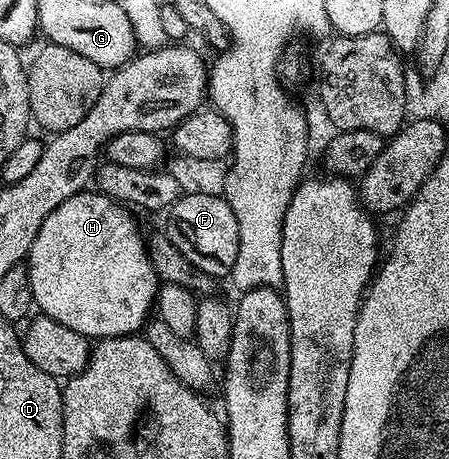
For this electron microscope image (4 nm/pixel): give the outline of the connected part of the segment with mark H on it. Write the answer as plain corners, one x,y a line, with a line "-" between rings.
96,190
76,192
74,196
67,198
67,202
63,202
63,206
55,206
55,210
51,210
51,214
47,214
43,226
39,226
39,234
35,234
35,242
27,257
33,302
44,315
50,316
55,322
63,322
63,326
75,330
83,337
97,340
105,340
109,336
131,336
144,329
146,321
150,319
155,308
159,281
146,252
146,237
137,229
137,220
132,215
136,216
126,205
118,204
110,196
104,196
102,192

